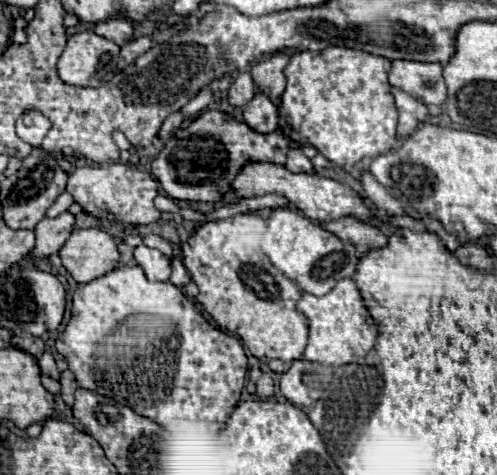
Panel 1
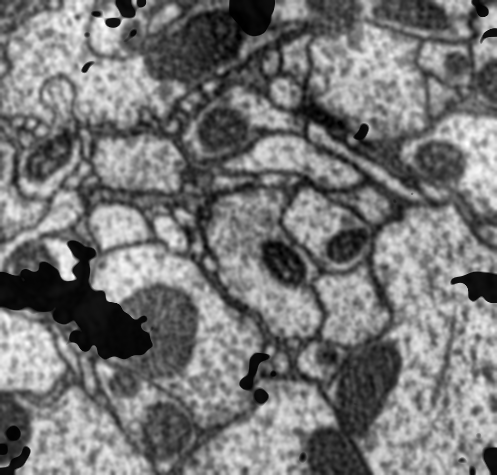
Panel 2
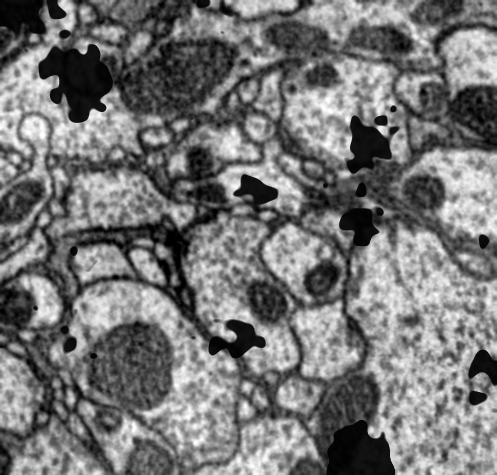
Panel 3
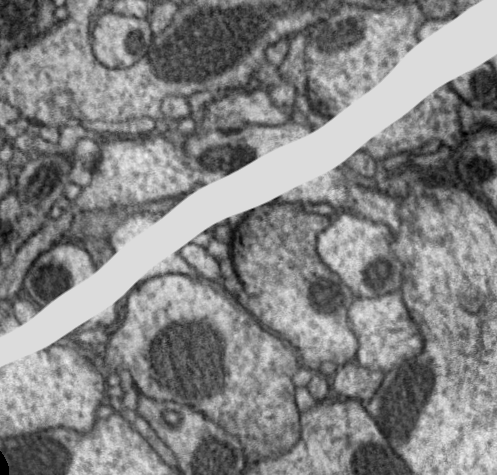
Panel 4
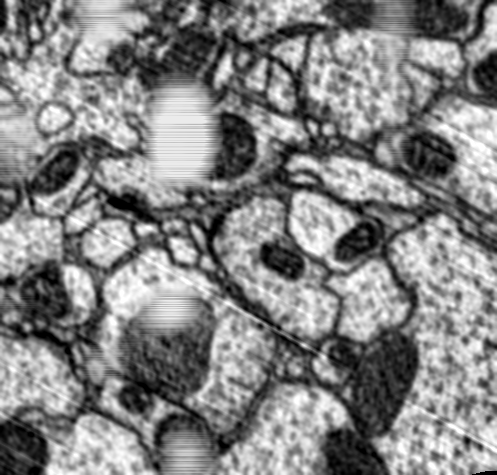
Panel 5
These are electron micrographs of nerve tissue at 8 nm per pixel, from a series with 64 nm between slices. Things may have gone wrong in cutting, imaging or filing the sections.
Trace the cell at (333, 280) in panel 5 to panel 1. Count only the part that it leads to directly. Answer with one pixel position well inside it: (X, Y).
(340, 328)

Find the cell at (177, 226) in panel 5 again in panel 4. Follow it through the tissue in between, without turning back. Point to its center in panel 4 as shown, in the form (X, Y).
(219, 251)

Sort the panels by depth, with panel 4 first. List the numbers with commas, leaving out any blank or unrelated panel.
4, 3, 2, 1, 5

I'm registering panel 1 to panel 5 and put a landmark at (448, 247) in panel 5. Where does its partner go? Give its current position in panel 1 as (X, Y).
(423, 273)

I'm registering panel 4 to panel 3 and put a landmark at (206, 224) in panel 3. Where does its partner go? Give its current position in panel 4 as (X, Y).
(261, 220)

